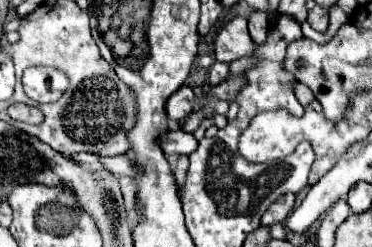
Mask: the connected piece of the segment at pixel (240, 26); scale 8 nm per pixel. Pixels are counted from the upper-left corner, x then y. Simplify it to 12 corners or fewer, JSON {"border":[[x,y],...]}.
{"border":[[234,16],[214,38],[214,58],[230,64],[250,56],[244,16]]}

